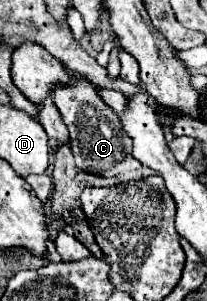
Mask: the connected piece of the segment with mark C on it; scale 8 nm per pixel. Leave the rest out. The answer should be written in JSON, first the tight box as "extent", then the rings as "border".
{"extent":[54,75,142,177],"border":[[[70,75],[66,87],[54,87],[54,103],[70,131],[70,145],[78,169],[102,177],[114,177],[142,167],[138,159],[130,155],[130,137],[122,131],[118,113],[104,103],[88,79]]]}

